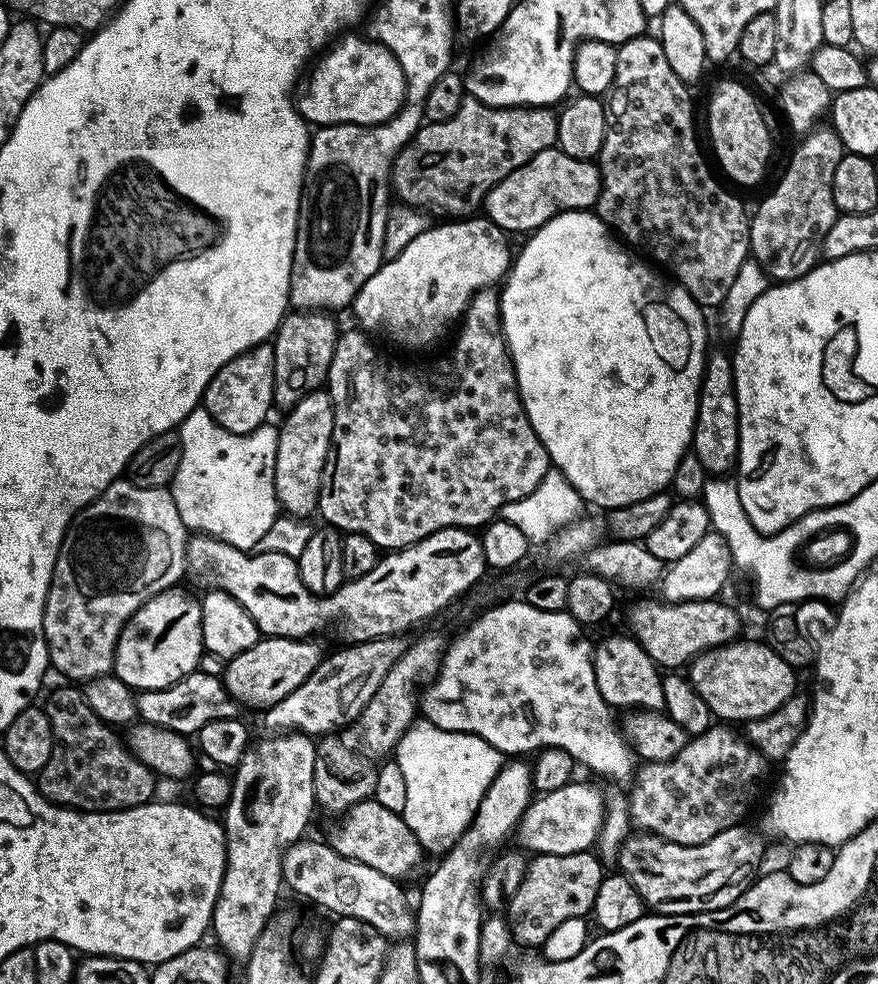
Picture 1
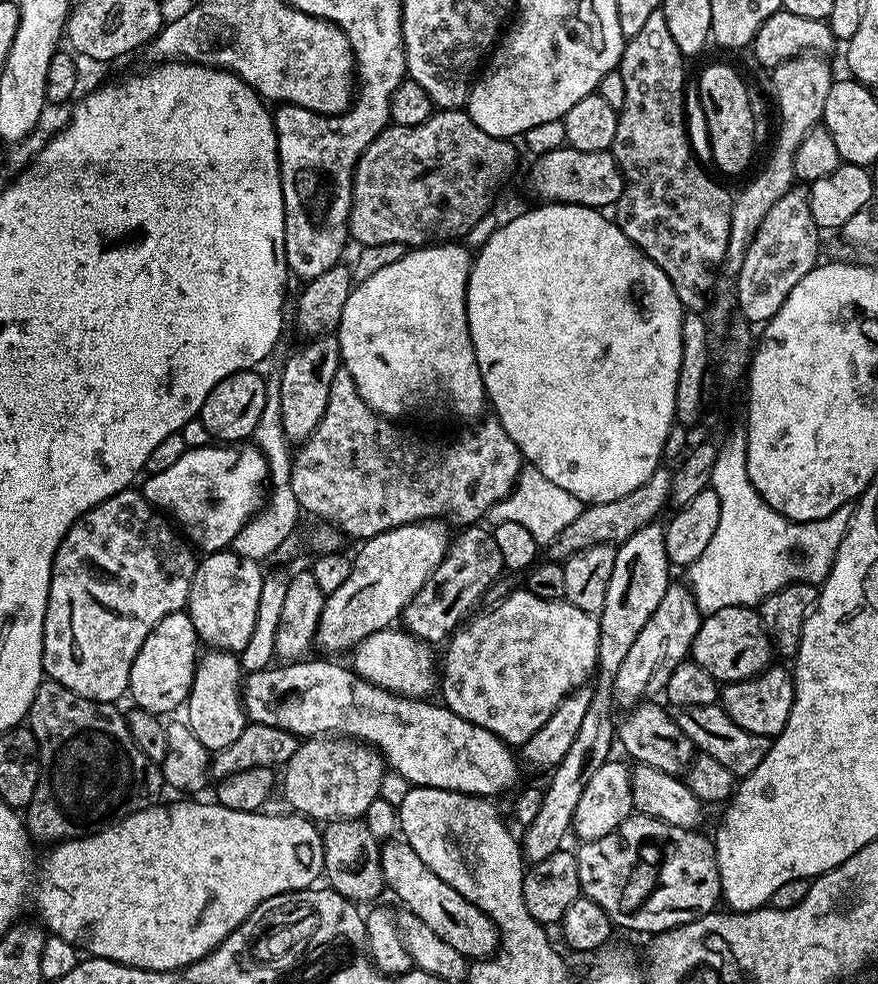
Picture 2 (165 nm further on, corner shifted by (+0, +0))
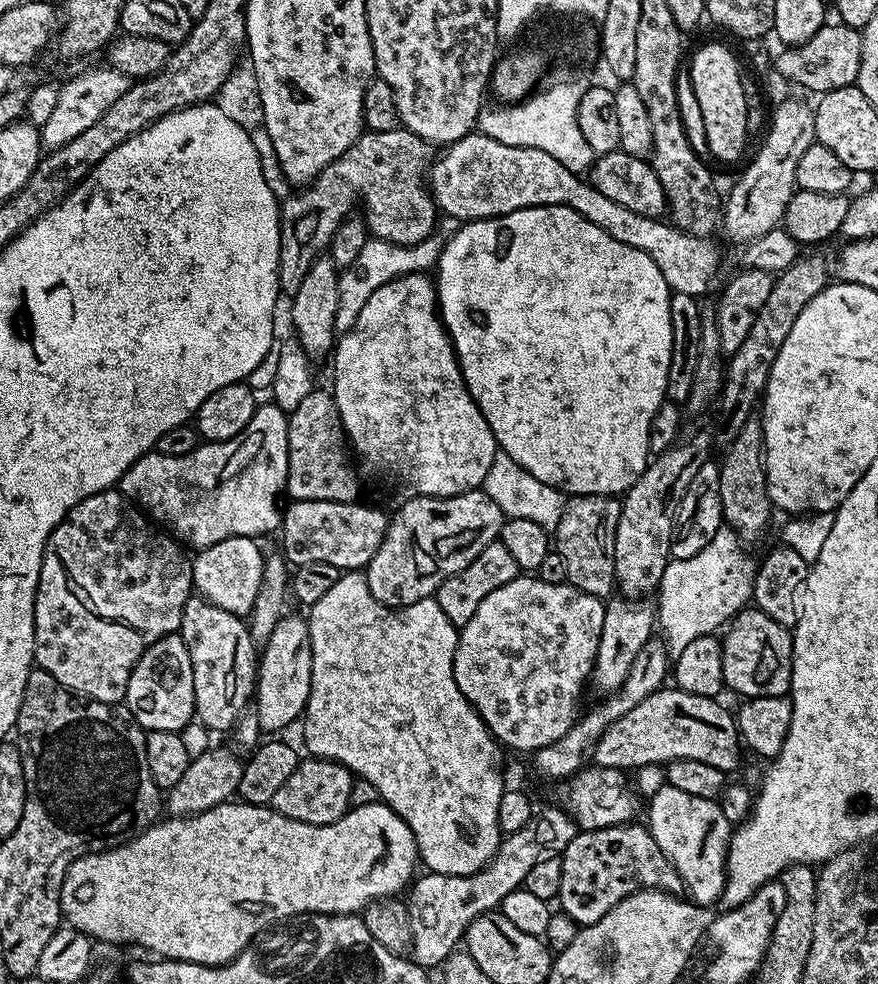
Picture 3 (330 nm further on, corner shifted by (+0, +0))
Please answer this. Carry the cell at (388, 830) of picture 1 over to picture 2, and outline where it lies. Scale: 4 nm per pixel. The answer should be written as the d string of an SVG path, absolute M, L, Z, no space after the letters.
M389 839L381 847L380 865L384 871L385 885L404 903L403 907L422 918L422 922L426 922L426 926L430 926L430 930L434 930L442 942L450 942L458 954L478 961L491 957L500 947L500 930L496 923L478 910L474 902L462 898L462 894L458 894L450 882L442 882L442 878L438 878L438 874L434 874L434 870L430 870L422 858L418 858L407 840Z

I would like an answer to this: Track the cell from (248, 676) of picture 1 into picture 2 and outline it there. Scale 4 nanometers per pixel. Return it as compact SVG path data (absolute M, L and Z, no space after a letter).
M415 527L402 529L400 532L391 532L385 536L379 536L373 540L363 541L359 545L356 557L350 570L350 578L338 586L338 590L327 593L324 597L324 609L318 622L315 643L325 648L325 653L344 652L361 644L370 634L381 632L383 628L393 627L403 617L404 608L426 586L426 582L432 578L434 570L440 565L439 555L432 552L432 544L423 536L424 532Z

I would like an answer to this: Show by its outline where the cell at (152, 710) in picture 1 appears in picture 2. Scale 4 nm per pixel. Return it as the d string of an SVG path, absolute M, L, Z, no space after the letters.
M301 658L285 663L284 668L260 668L243 677L244 710L254 724L265 724L293 732L298 738L325 734L343 734L354 740L375 746L389 769L402 774L409 785L418 788L441 788L451 792L465 792L468 796L496 798L516 780L521 765L518 756L490 730L454 714L443 703L431 704L428 698L397 696L384 688L363 680L351 667L335 664L335 659L312 660Z

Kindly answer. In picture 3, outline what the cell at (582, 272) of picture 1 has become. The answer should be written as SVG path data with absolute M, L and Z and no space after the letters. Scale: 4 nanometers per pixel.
M550 205L548 207L530 208L515 210L515 212L505 216L494 217L490 220L469 220L459 225L460 229L449 238L438 252L438 259L434 264L434 283L436 286L436 303L441 320L444 322L444 329L452 340L452 345L456 351L456 361L460 364L460 373L464 379L464 384L470 390L478 410L486 418L490 430L494 434L499 451L505 452L518 466L522 466L538 482L546 482L546 486L554 486L559 492L574 496L611 496L619 497L638 482L638 478L645 472L650 463L650 453L648 450L648 439L650 438L650 422L654 422L654 414L658 406L665 403L668 391L666 390L666 378L670 374L670 354L672 353L672 331L670 330L670 291L666 280L663 278L661 270L651 261L648 254L642 250L634 249L632 246L623 245L620 241L615 241L605 229L592 221L588 221L582 213L576 213L574 209L562 205Z

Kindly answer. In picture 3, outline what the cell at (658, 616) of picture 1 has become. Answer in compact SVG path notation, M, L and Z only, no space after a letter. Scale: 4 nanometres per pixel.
M749 606L733 616L722 636L722 674L725 689L734 691L740 698L754 696L788 696L792 687L792 632L783 628L761 608Z

